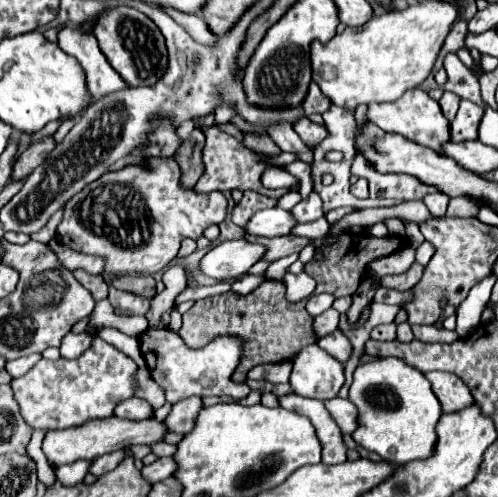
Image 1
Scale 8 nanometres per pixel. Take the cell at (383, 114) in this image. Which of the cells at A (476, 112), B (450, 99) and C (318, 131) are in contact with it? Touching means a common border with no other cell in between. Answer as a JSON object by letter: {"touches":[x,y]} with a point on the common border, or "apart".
{"A":{"touches":[448,131]},"B":{"touches":[442,111]},"C":"apart"}

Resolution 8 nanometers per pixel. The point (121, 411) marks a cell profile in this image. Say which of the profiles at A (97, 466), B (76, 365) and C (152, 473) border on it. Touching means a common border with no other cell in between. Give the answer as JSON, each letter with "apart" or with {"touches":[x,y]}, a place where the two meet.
{"A":"apart","B":{"touches":[119,402]},"C":"apart"}

